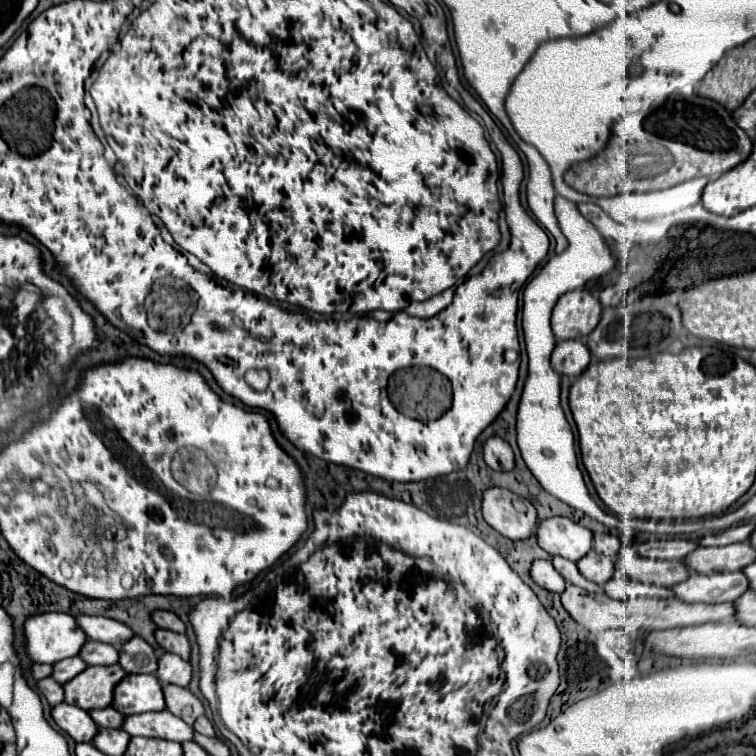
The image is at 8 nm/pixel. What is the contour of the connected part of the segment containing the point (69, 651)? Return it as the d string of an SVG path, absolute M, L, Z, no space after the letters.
M39 613L23 623L25 651L35 663L53 663L65 657L75 657L81 651L85 633L77 629L67 613Z

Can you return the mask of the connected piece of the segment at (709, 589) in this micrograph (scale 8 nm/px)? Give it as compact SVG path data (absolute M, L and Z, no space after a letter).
M737 573L689 575L685 581L671 587L671 593L685 603L721 603L735 601L747 591L747 577Z

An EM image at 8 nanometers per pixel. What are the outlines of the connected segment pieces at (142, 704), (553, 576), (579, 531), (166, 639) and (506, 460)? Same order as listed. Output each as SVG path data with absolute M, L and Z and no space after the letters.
M127 675L113 689L111 707L123 715L135 715L145 711L163 711L165 699L161 683L155 675Z
M535 559L535 561L531 563L529 575L531 575L531 579L533 579L539 587L543 587L543 589L547 589L547 591L561 593L561 589L565 589L565 587L567 587L567 583L565 583L565 581L561 581L561 575L553 569L551 561Z
M549 517L539 521L535 537L539 547L549 555L559 555L571 561L579 561L593 545L591 531L569 517Z
M155 629L155 641L169 653L175 653L179 657L183 657L185 661L189 659L191 653L191 645L187 641L185 635L175 633L175 631L167 631L167 629Z
M489 437L483 445L483 459L495 471L511 471L515 467L513 451L501 437Z

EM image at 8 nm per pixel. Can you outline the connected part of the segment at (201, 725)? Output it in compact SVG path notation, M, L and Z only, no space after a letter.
M201 715L195 723L193 723L193 729L195 731L199 731L201 735L207 735L207 737L215 737L215 729L213 729L213 725L211 725L211 721L205 717L205 715Z

